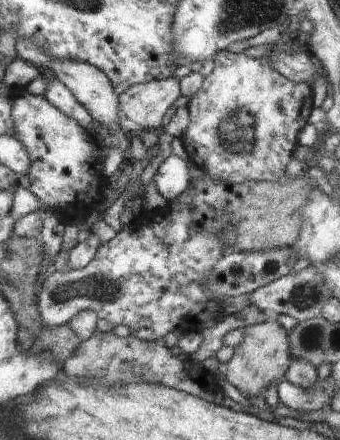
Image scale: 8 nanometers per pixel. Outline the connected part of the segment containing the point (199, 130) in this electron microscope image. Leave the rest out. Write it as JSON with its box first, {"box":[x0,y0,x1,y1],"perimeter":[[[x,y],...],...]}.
{"box":[182,51,313,183],"perimeter":[[[221,51],[213,58],[214,70],[203,78],[200,89],[187,105],[190,125],[182,138],[189,159],[205,175],[230,183],[245,181],[277,182],[286,176],[286,166],[297,148],[297,137],[308,123],[313,110],[312,90],[308,83],[296,83],[281,76],[271,64],[270,56],[251,58]]]}

